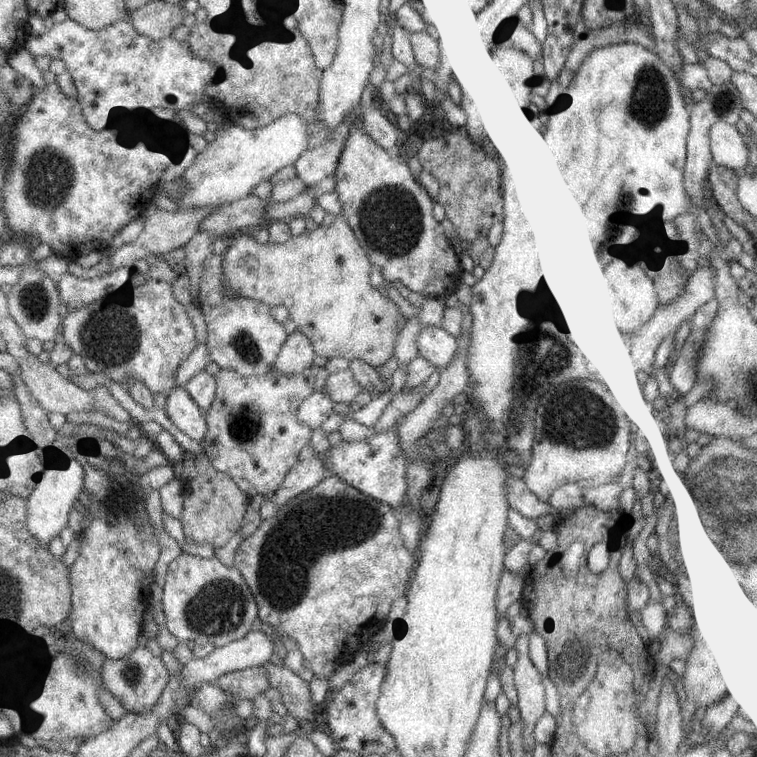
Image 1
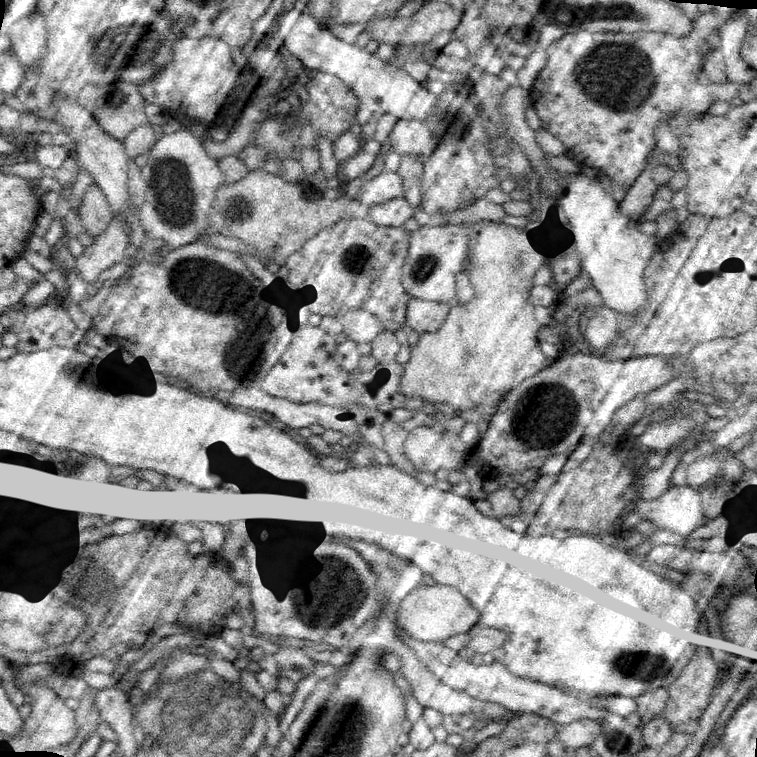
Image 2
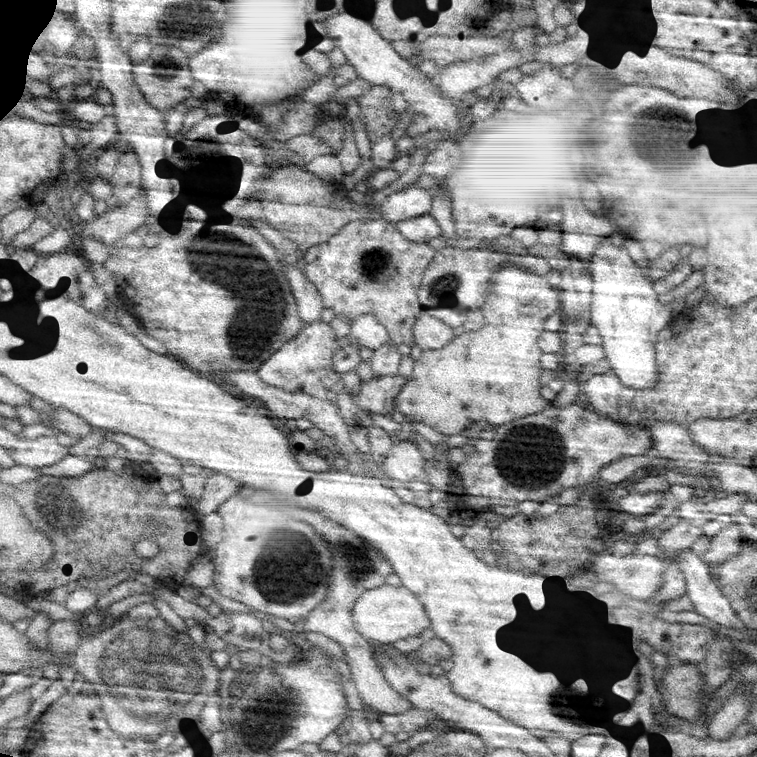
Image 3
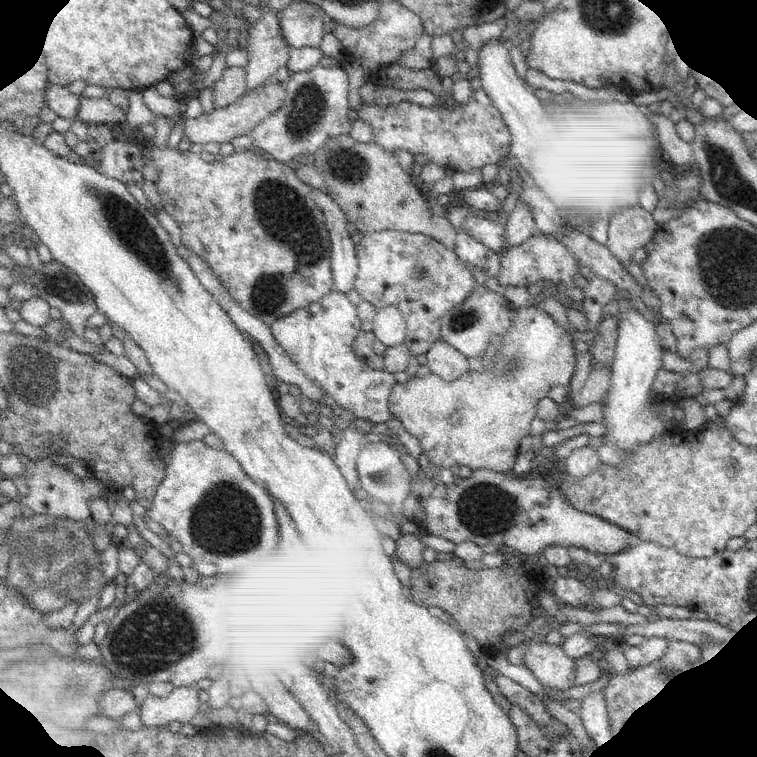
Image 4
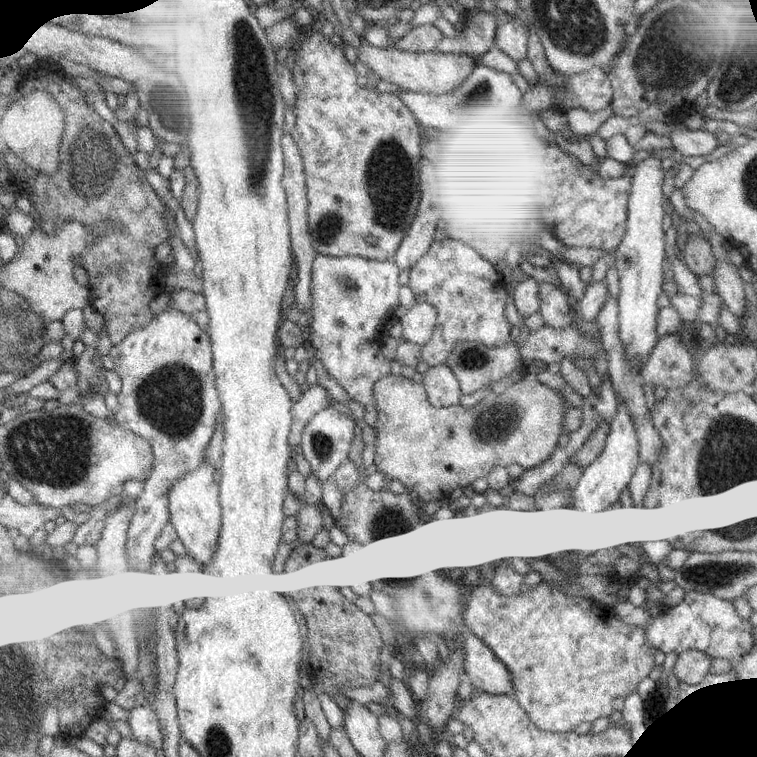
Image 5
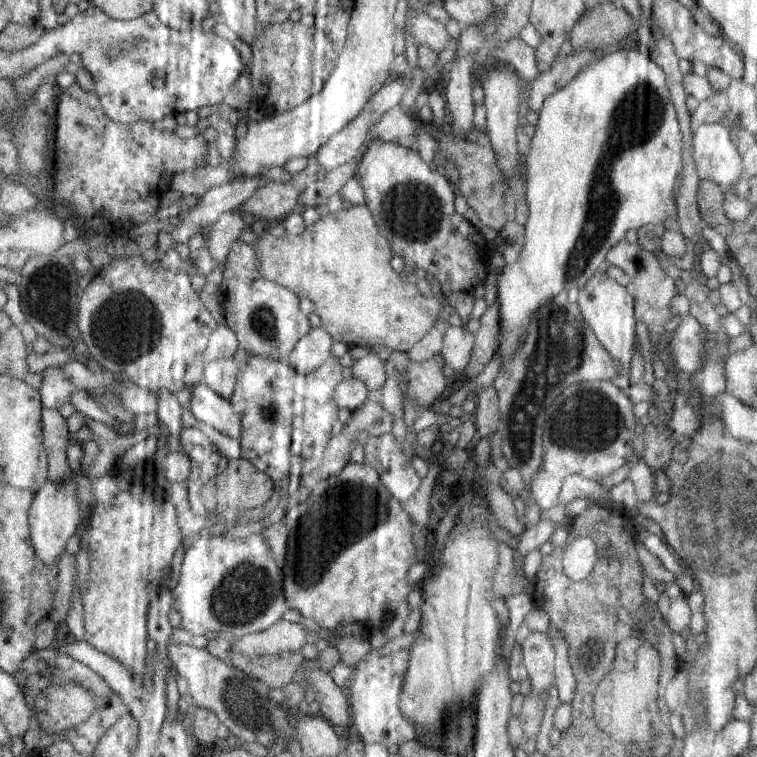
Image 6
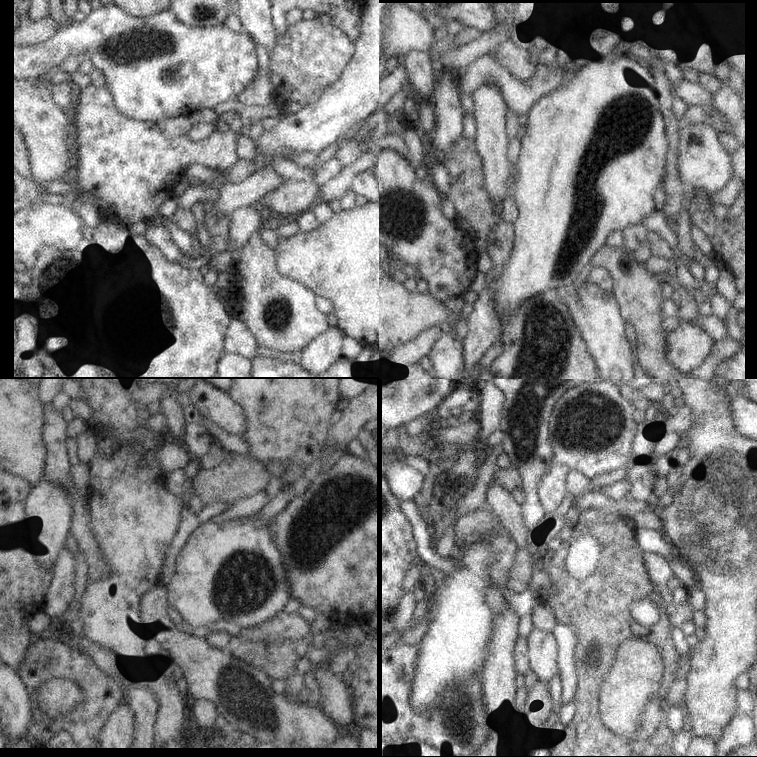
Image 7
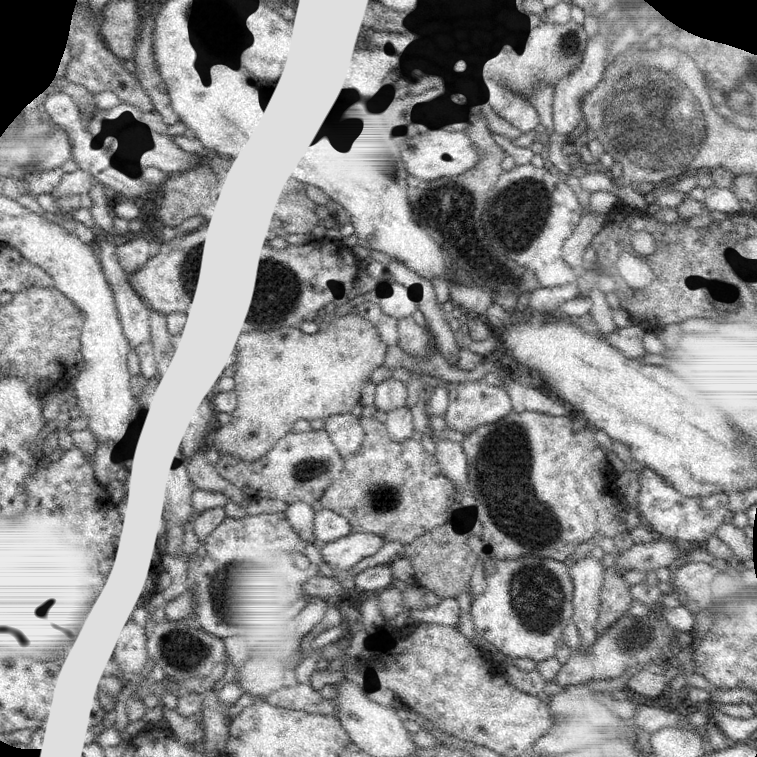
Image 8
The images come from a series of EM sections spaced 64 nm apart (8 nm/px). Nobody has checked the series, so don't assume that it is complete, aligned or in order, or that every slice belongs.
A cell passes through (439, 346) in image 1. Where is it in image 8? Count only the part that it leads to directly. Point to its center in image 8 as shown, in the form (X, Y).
(397, 300)

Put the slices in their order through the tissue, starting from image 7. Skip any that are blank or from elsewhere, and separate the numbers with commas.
7, 6, 8, 1, 3, 2, 4, 5

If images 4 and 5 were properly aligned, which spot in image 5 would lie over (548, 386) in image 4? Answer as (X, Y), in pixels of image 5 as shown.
(512, 461)

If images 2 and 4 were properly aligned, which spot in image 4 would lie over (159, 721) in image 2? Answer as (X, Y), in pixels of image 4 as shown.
(13, 533)

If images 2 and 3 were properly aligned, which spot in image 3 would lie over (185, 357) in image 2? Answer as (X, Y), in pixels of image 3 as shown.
(189, 328)

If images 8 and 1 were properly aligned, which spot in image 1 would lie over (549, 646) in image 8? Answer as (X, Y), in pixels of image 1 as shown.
(185, 634)

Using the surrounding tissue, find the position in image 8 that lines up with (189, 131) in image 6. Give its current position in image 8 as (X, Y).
(60, 448)

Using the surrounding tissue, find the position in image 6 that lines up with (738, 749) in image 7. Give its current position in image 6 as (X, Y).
(735, 750)

